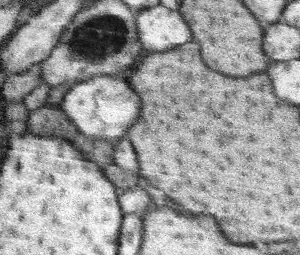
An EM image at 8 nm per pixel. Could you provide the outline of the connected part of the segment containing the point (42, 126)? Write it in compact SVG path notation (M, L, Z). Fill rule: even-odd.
M59 104L31 110L27 121L27 131L34 135L53 135L70 141L76 137L79 128L67 118Z

